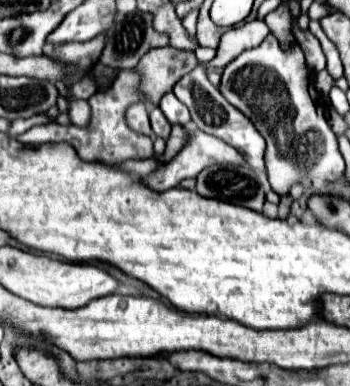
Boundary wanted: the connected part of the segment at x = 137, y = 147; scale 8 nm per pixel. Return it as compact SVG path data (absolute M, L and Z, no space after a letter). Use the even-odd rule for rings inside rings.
M122 70L122 74L112 82L112 88L102 92L98 90L90 100L90 122L86 128L80 128L74 124L62 126L57 123L35 126L24 134L18 136L18 140L25 145L38 146L44 143L56 144L58 142L68 142L74 147L78 156L82 160L96 160L108 166L118 166L126 160L142 160L142 158L152 158L154 148L152 148L152 138L138 134L130 130L124 122L124 110L140 102L138 94L138 74L134 70Z

